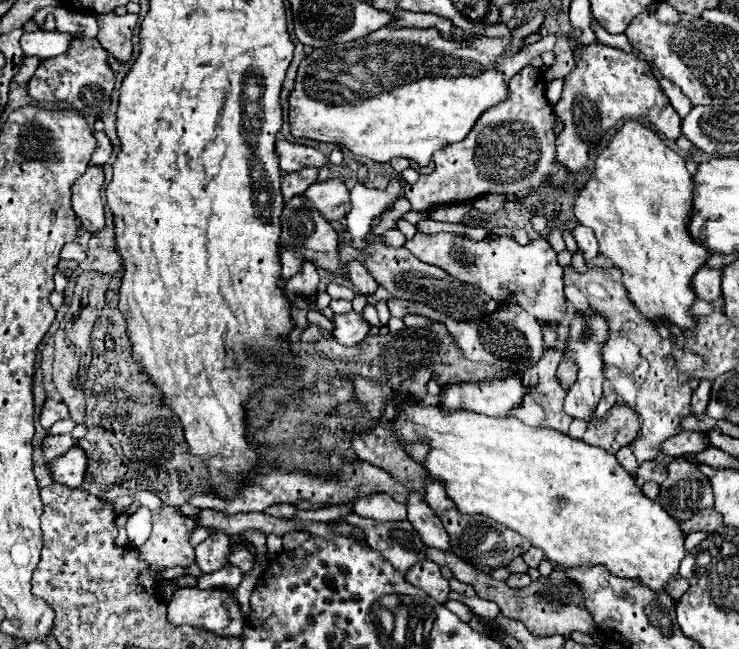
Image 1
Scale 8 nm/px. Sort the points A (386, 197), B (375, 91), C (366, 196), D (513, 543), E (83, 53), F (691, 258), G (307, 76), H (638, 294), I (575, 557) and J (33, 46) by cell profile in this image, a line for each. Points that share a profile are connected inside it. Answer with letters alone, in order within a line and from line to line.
A C
B G
D
E
F H
I
J

